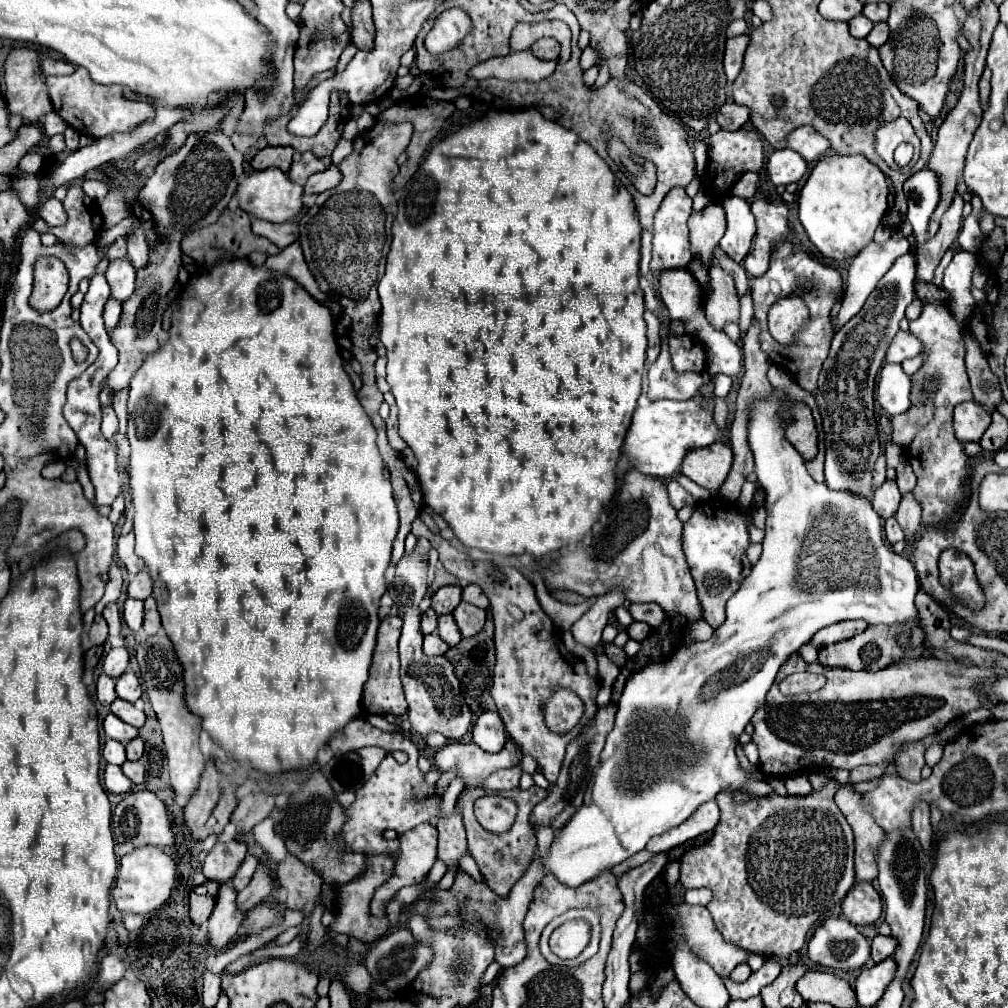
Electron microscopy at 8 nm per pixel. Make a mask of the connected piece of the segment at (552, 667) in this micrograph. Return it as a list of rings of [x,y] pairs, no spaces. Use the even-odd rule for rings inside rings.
[[[415,519],[413,533],[417,537],[427,537],[431,541],[431,545],[439,551],[439,561],[445,565],[449,573],[453,573],[457,579],[465,579],[467,583],[477,583],[483,589],[483,593],[489,597],[491,611],[493,611],[493,623],[495,623],[495,649],[497,649],[497,665],[493,669],[491,695],[495,699],[495,705],[499,709],[499,715],[505,723],[509,737],[517,743],[517,747],[523,753],[533,755],[539,761],[545,779],[549,783],[555,783],[559,769],[561,769],[561,761],[565,757],[567,743],[575,739],[575,735],[579,735],[581,727],[589,719],[593,719],[597,711],[597,703],[595,703],[595,697],[599,691],[597,677],[591,677],[583,661],[579,657],[573,657],[565,649],[557,627],[547,617],[547,613],[541,609],[535,597],[533,585],[515,567],[471,559],[465,551],[451,545],[451,541],[439,539],[437,535],[433,535],[423,525],[421,519]],[[507,605],[519,607],[523,613],[523,619],[515,619],[509,613]],[[563,687],[579,695],[579,699],[585,705],[585,713],[575,729],[559,735],[559,733],[553,733],[545,725],[543,707],[551,699],[551,695]]]

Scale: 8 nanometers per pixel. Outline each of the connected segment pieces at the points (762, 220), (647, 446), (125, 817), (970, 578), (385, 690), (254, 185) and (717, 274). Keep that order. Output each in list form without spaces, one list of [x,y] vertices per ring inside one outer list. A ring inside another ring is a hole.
[[[755,199],[751,203],[751,211],[757,219],[757,235],[743,265],[749,275],[759,277],[767,271],[767,263],[775,241],[785,239],[791,233],[789,209],[783,201]]]
[[[697,395],[689,401],[655,401],[647,407],[637,407],[621,449],[629,467],[643,475],[669,479],[679,471],[679,465],[689,451],[707,447],[719,437],[719,429],[713,421],[713,405],[713,399]]]
[[[143,789],[143,791],[131,791],[123,797],[123,801],[115,807],[113,811],[113,833],[115,841],[119,845],[131,845],[131,847],[145,847],[145,845],[157,845],[157,847],[171,847],[175,843],[175,833],[173,833],[173,823],[167,813],[167,807],[163,801]]]
[[[955,549],[943,551],[939,557],[939,571],[943,585],[951,589],[957,601],[973,609],[979,609],[985,603],[983,591],[975,579],[973,563],[967,555],[957,553]]]
[[[385,617],[379,625],[379,633],[377,633],[377,645],[375,645],[375,653],[373,653],[373,661],[371,661],[371,669],[369,669],[369,679],[363,687],[363,707],[373,713],[373,715],[405,715],[407,713],[407,701],[403,695],[403,687],[399,681],[399,653],[397,653],[397,641],[399,641],[399,633],[401,633],[401,617]]]
[[[265,169],[265,171],[257,171],[245,177],[237,187],[237,195],[239,195],[239,207],[243,211],[247,211],[249,215],[255,215],[257,219],[265,219],[271,223],[285,223],[293,219],[303,207],[301,203],[303,187],[293,183],[287,177],[287,173],[283,173],[281,169]]]
[[[719,265],[709,269],[705,313],[715,329],[723,329],[723,325],[729,321],[739,321],[739,299],[735,285],[731,275]]]

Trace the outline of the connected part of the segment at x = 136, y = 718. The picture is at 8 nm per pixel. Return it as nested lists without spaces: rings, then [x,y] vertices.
[[[115,699],[111,703],[111,713],[115,713],[121,721],[141,729],[145,725],[145,713],[141,709],[137,709],[133,703],[129,701],[123,701],[123,699]]]

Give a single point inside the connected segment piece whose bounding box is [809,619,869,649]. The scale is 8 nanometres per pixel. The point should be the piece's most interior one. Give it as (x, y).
(843, 630)

